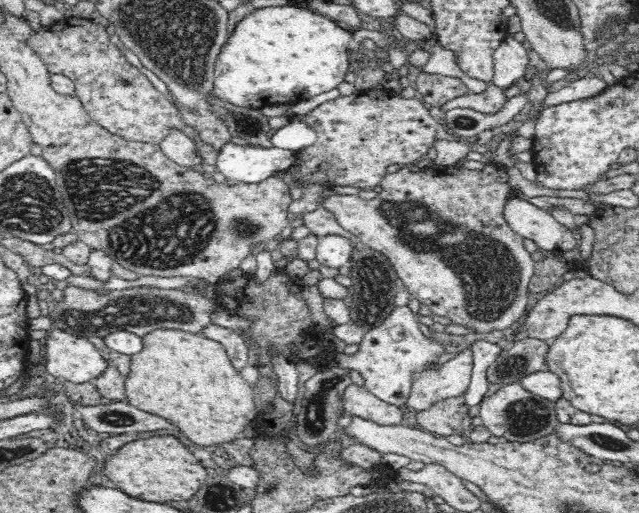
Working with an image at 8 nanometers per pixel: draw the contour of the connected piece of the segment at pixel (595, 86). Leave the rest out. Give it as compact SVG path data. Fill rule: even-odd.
M573 78L568 85L562 86L558 91L548 92L543 105L552 107L568 101L587 99L599 95L603 89L607 89L607 84L599 78Z

